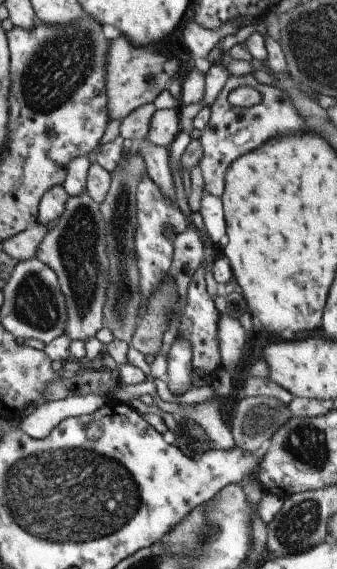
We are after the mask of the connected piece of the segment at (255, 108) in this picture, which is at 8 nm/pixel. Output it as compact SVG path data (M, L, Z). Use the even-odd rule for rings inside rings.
M251 74L245 76L227 76L224 86L218 92L215 100L209 106L209 120L199 132L199 144L201 144L201 158L197 166L201 170L204 193L220 197L223 192L223 174L227 166L242 154L251 152L271 140L273 136L285 136L295 134L307 129L303 118L295 112L289 96L273 88L270 85L260 84ZM237 86L251 86L260 94L260 102L248 108L232 106L227 103L226 96Z

